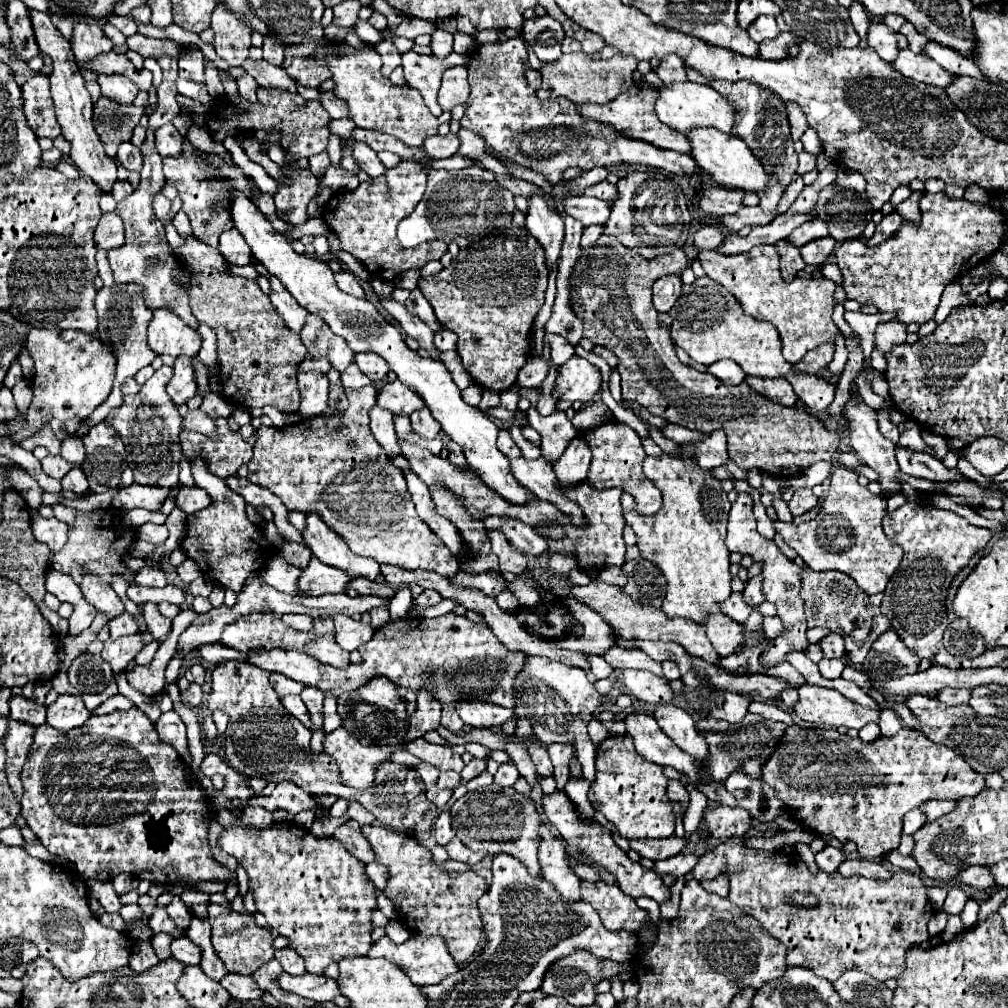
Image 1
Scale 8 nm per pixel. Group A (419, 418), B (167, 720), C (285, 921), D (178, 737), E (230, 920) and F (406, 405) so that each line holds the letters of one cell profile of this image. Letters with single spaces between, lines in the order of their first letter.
A
B D
C
E
F

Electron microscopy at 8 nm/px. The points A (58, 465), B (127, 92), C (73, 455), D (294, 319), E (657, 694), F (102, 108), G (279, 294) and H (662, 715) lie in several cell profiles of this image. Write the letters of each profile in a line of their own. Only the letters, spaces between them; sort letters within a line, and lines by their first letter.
A
B
C
D G
E
F
H

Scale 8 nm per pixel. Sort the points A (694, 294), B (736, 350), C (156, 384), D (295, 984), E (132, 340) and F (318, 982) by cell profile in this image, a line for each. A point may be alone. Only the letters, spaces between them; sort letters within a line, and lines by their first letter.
A B
C
D F
E

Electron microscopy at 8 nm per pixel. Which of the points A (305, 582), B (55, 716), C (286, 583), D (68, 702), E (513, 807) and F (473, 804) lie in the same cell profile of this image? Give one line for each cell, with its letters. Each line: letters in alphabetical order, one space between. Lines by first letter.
A
B D
C
E F

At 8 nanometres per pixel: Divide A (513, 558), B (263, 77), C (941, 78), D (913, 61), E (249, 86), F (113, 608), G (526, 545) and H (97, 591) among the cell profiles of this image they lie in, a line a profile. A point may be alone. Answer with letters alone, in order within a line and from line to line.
A
B
C D
E
F H
G

